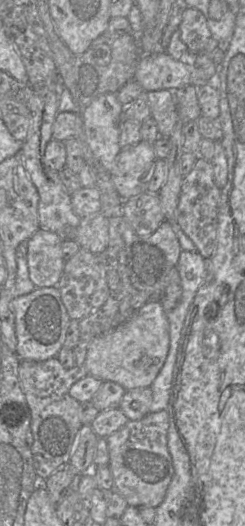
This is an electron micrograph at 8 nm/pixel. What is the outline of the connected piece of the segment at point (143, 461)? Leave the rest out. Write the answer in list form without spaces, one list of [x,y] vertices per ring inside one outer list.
[[[166,410],[149,413],[105,438],[109,454],[108,468],[113,477],[113,492],[119,493],[129,506],[156,508],[164,499],[173,475],[168,450],[169,417]]]

